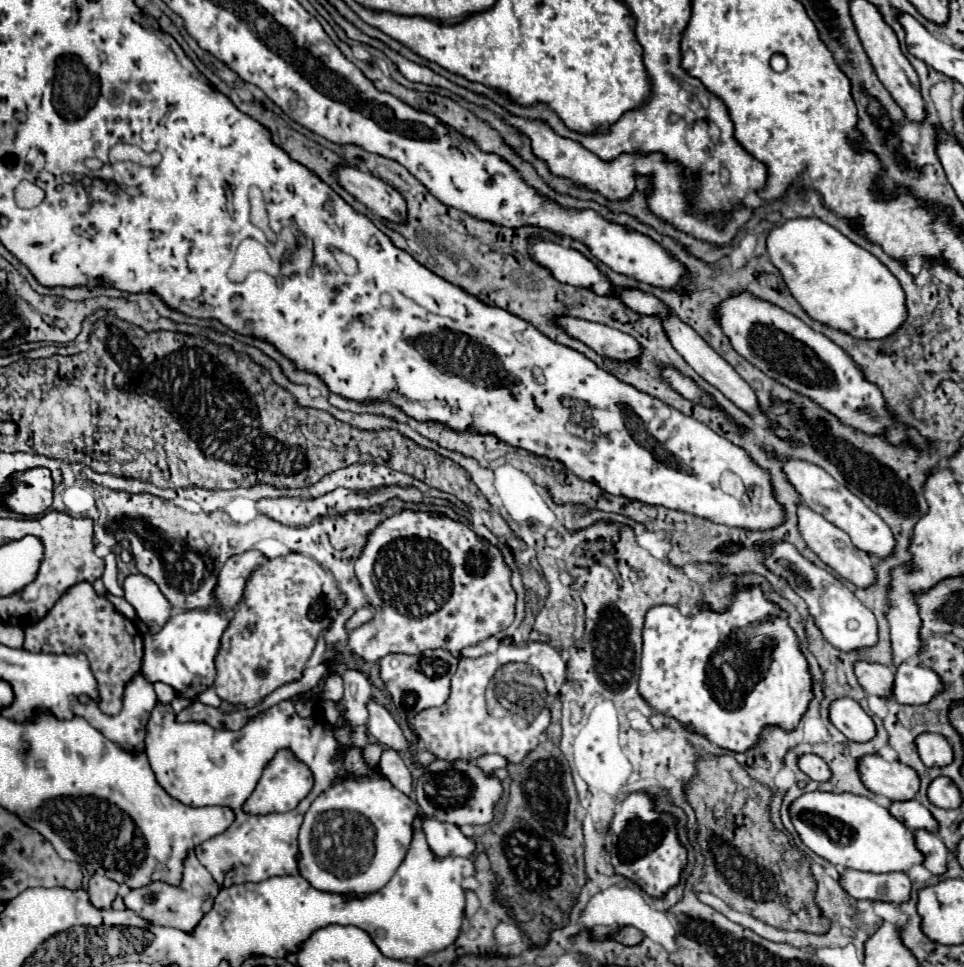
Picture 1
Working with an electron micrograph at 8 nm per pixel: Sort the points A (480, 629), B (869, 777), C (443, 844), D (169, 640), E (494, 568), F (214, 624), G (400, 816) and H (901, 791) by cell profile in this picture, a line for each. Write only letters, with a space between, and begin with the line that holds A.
A E
B H
C
D F
G

